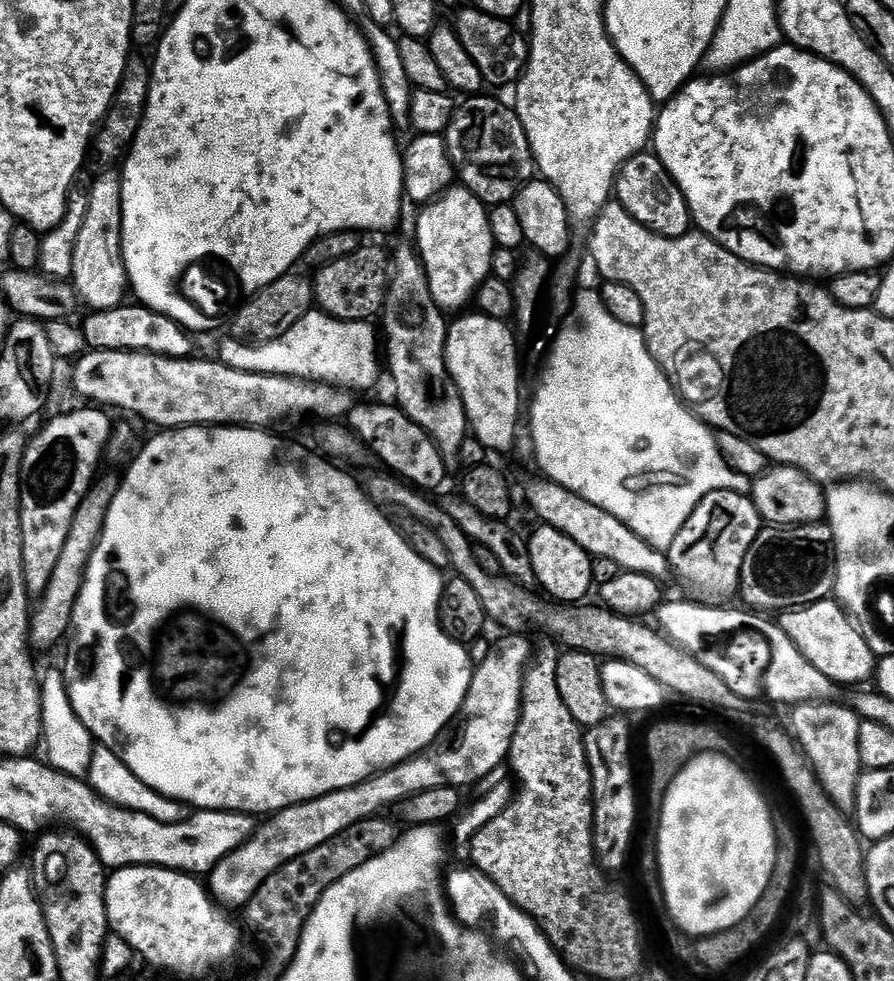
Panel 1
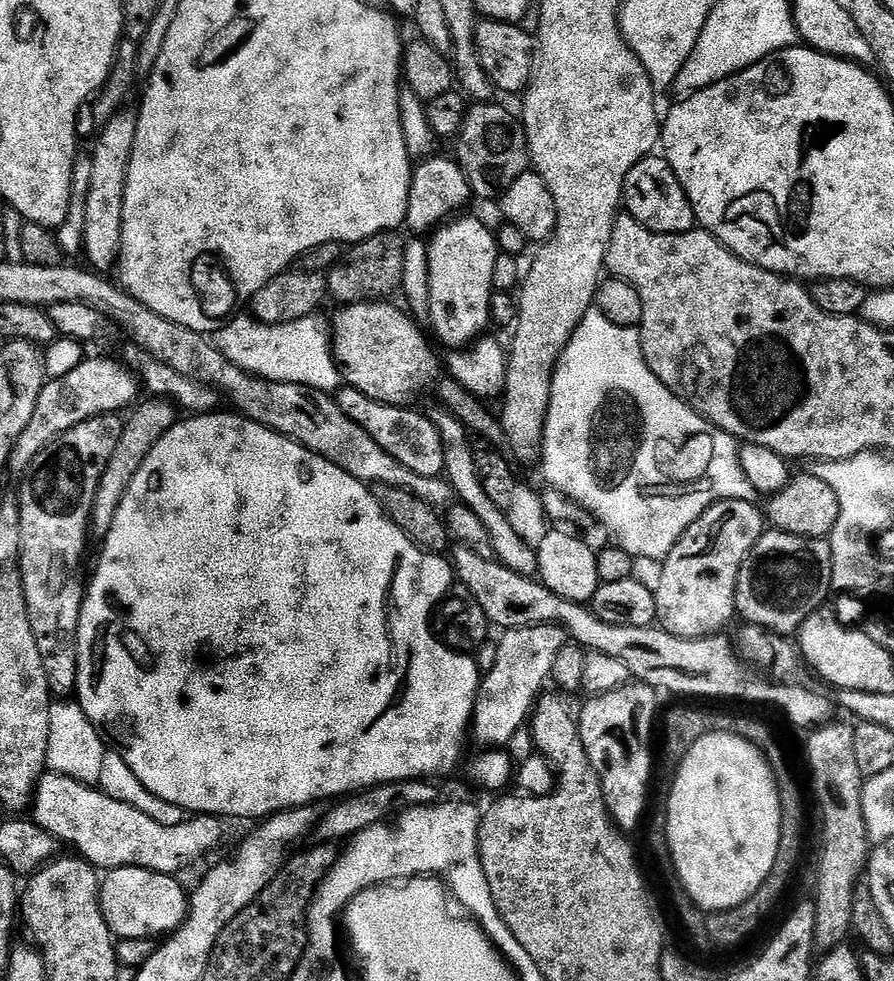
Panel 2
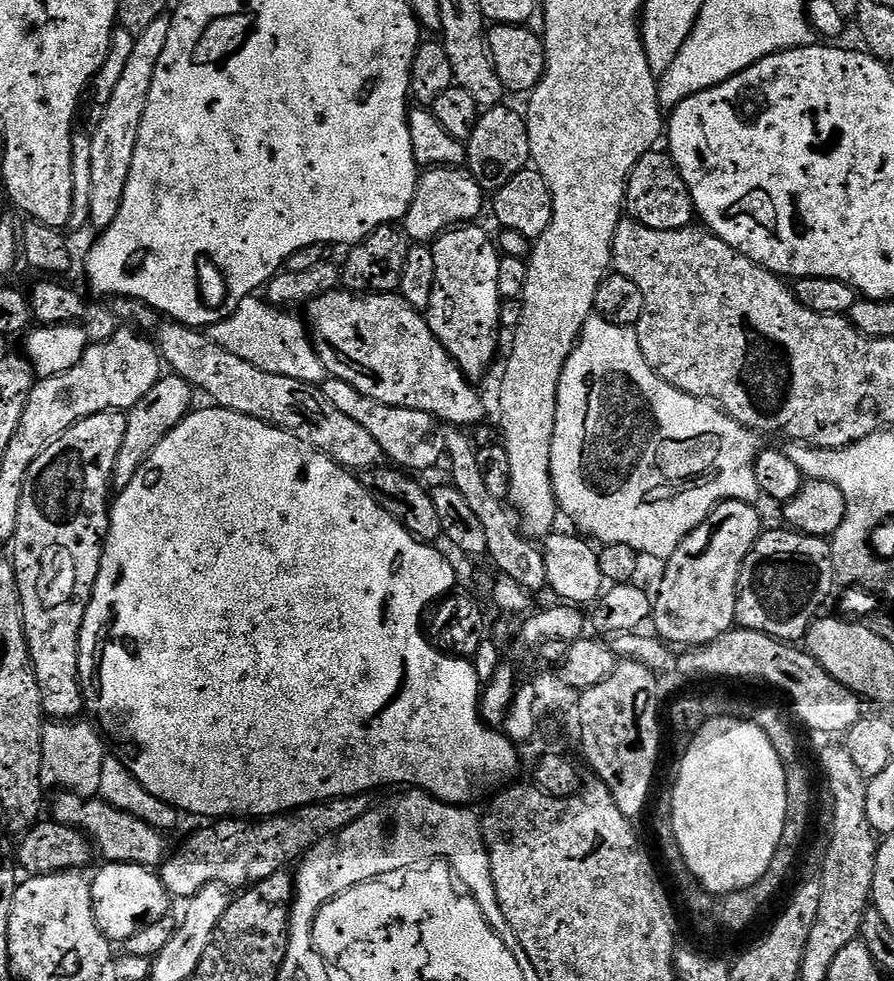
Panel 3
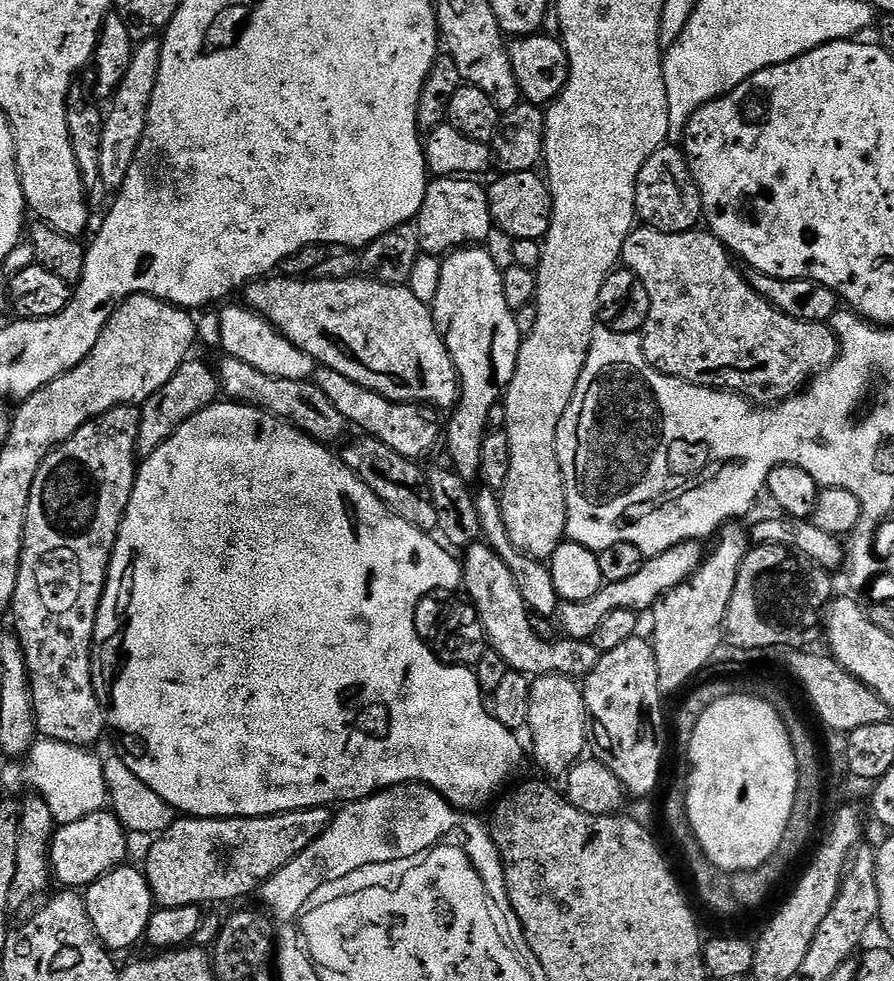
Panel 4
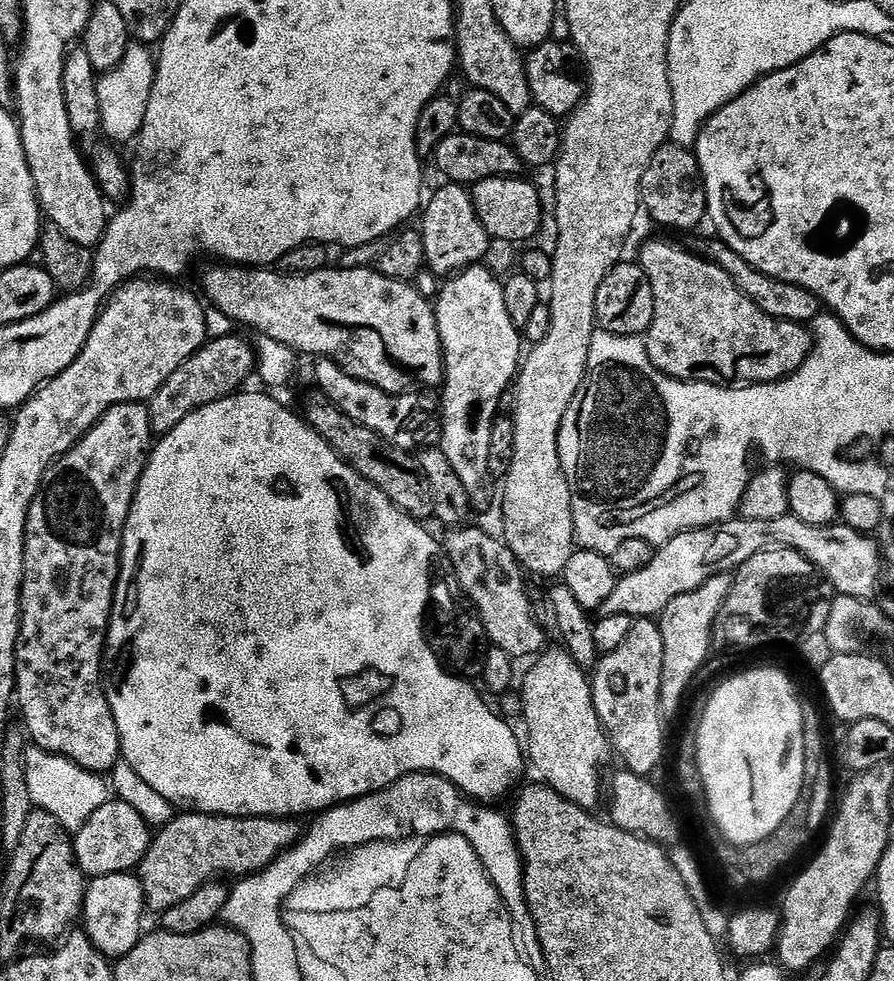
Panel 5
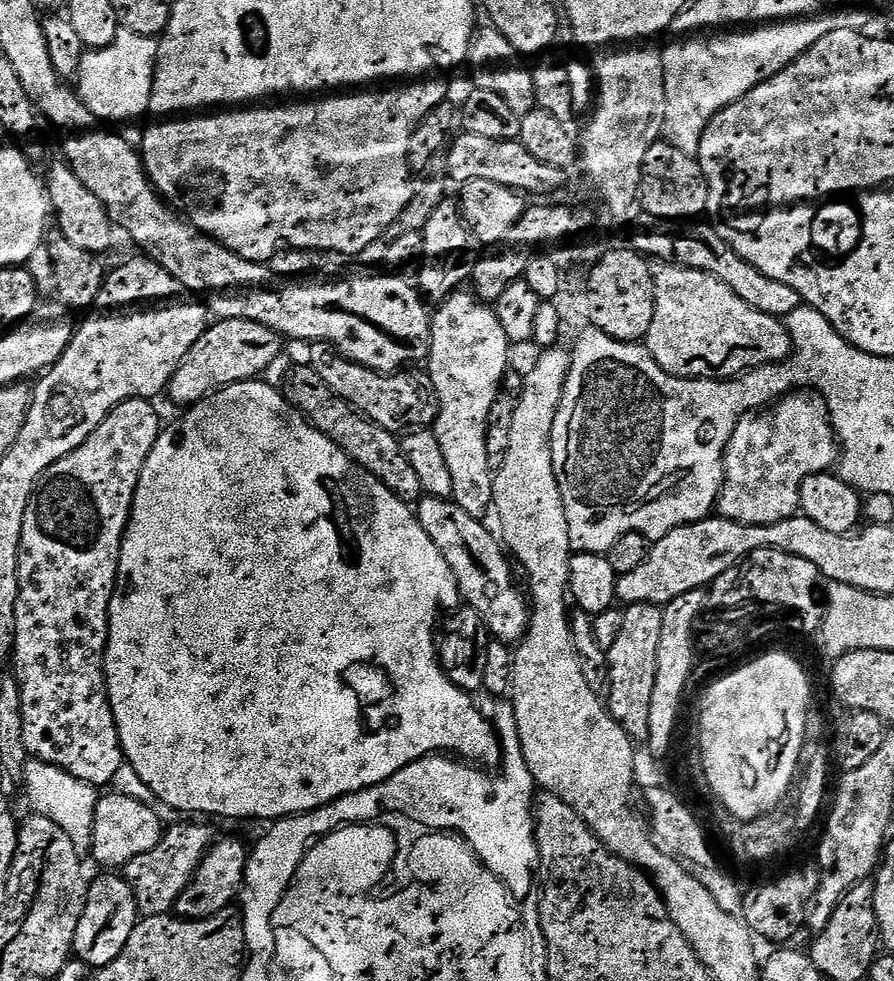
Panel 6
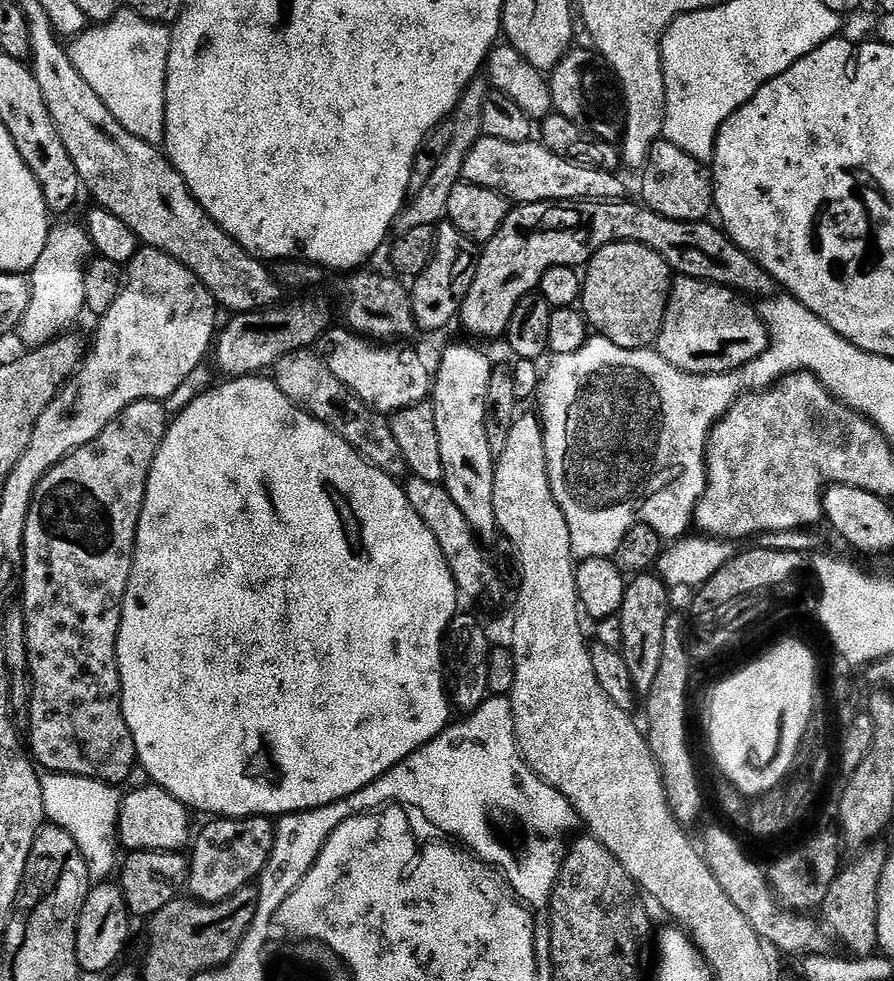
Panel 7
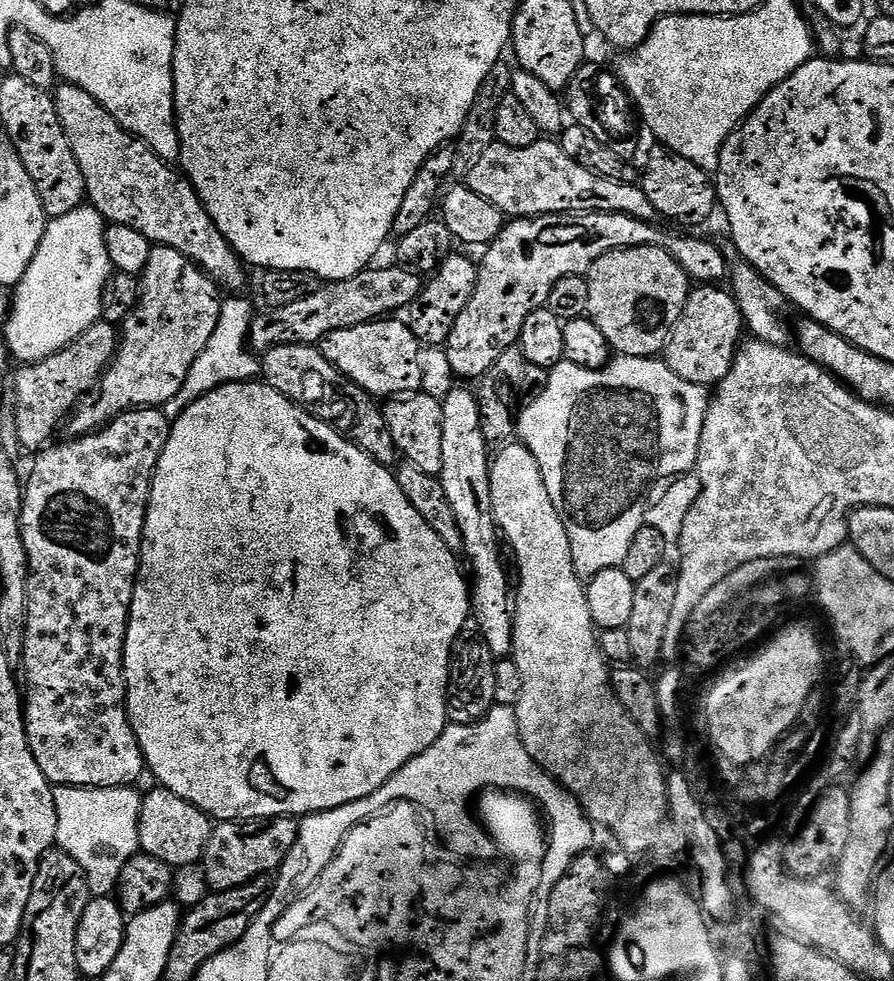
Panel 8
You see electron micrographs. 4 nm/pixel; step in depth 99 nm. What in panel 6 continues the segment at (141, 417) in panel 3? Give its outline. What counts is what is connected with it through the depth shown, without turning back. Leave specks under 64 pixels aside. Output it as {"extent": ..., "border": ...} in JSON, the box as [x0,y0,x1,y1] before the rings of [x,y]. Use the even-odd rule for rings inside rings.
{"extent":[166,318,286,406],"border":[[[234,318],[233,320],[217,319],[209,323],[207,330],[194,342],[190,354],[182,362],[168,383],[166,396],[176,404],[191,406],[231,384],[241,384],[247,380],[263,377],[264,371],[280,356],[280,351],[286,345],[285,337],[279,335],[270,326],[262,326],[262,322]]]}

